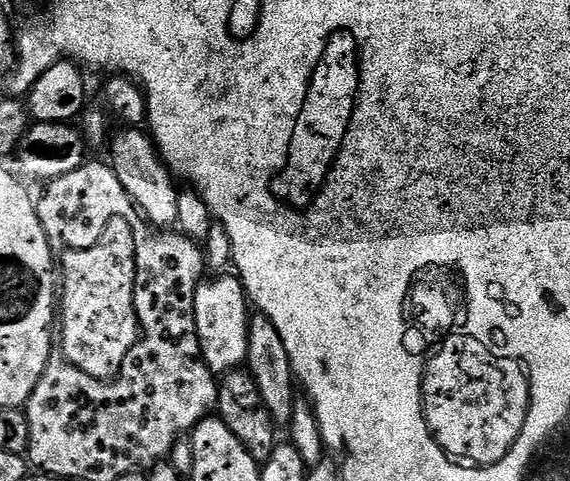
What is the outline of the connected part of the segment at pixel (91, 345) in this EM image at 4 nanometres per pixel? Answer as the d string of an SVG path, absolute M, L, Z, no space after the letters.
M116 217L94 246L73 249L64 257L65 266L60 270L63 356L90 377L111 380L117 376L129 349L141 334L133 301L136 247L132 225L124 217Z

